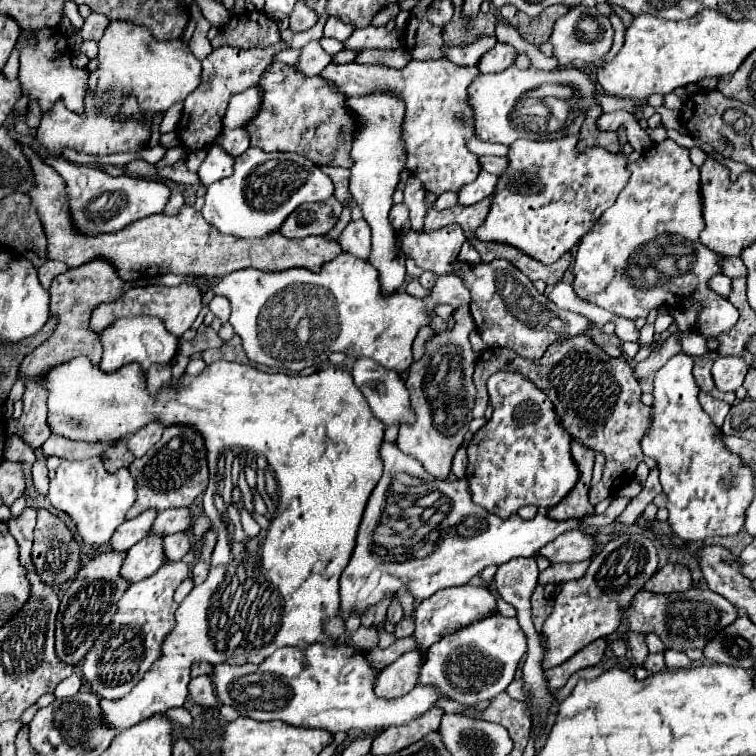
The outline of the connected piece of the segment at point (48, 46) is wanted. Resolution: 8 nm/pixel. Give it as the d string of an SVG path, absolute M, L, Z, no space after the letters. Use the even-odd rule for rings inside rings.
M20 30L20 38L16 42L16 48L20 50L20 96L28 96L28 100L36 100L42 114L48 112L58 100L64 102L68 110L74 110L78 114L84 114L84 96L86 96L86 80L88 70L86 68L74 68L72 56L68 48L66 34L60 30ZM28 34L36 36L36 44L28 44Z

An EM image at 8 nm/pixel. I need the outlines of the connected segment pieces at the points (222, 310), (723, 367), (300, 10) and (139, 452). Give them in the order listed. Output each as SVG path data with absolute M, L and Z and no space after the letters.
M214 296L208 308L210 308L210 312L212 312L216 318L220 318L222 322L228 322L228 318L230 318L230 302L228 302L226 298Z
M720 356L712 366L716 388L722 392L734 392L742 386L750 364L742 356Z
M298 2L292 16L290 16L290 22L292 22L292 32L306 32L310 26L314 26L316 22L316 12L312 12L310 8L306 8L306 4Z
M148 424L146 428L138 430L134 436L126 440L128 450L134 454L134 458L142 458L162 436L162 426L160 424Z

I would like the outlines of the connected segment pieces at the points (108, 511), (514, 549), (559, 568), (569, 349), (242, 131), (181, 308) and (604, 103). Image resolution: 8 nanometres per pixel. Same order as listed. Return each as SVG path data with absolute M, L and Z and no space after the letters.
M98 456L80 462L64 460L56 468L56 476L50 480L48 500L56 510L62 510L72 518L78 534L86 544L102 546L124 522L126 510L130 510L130 506L136 500L136 488L134 478L126 468L118 470L116 474L110 474L104 470L102 460Z
M384 440L380 446L380 458L384 462L384 474L380 482L376 484L360 530L358 530L358 544L354 548L354 554L342 572L342 618L348 618L350 610L366 612L370 606L380 602L382 598L396 594L402 586L408 586L412 596L416 600L426 600L438 590L450 588L450 586L462 586L468 584L472 576L476 576L482 568L490 564L504 564L506 560L518 558L518 556L536 556L538 550L550 542L554 542L560 534L566 534L570 530L582 530L584 534L596 534L596 526L582 526L580 520L550 520L544 514L536 514L532 520L522 520L518 514L510 518L500 518L490 512L486 512L482 506L474 504L468 494L468 480L438 480L430 476L418 460L412 460L410 456L402 454L396 442Z
M590 560L578 562L578 564L552 564L540 574L540 584L564 584L568 580L582 578L586 574L586 568L590 566Z
M576 336L564 342L556 342L552 344L552 348L546 350L546 354L542 356L542 360L538 360L538 364L534 362L522 362L522 358L516 356L514 350L510 348L488 348L476 362L476 372L474 372L474 384L478 388L478 400L476 404L488 404L488 392L486 392L486 380L500 370L516 370L520 374L524 374L528 380L532 380L542 392L546 392L546 396L552 400L554 410L560 418L562 428L570 434L572 440L578 440L582 446L594 450L594 452L602 452L604 454L604 474L600 478L598 484L592 486L590 490L590 504L596 506L600 500L612 496L620 486L628 484L634 480L634 472L636 466L640 462L646 462L650 468L656 468L656 462L650 460L648 456L644 456L642 448L640 448L640 440L646 432L646 426L650 424L650 406L644 406L640 402L640 384L628 364L628 360L624 356L620 358L610 358L602 348L598 348L588 336Z
M234 128L234 130L224 130L214 144L222 146L230 156L240 156L248 146L250 146L250 136L246 132L246 128Z
M182 284L176 288L168 288L168 286L146 286L146 288L132 288L128 292L124 292L120 296L120 300L116 302L108 302L108 304L98 304L94 308L94 314L90 316L90 330L94 334L100 334L102 330L106 330L110 324L114 324L114 320L118 318L134 318L134 316L156 316L166 324L166 330L172 332L174 336L182 336L190 324L196 320L198 312L202 310L202 294L198 292L198 288Z
M600 91L596 92L595 97L599 101L599 104L605 113L617 110L625 110L631 114L635 113L635 104L630 99L609 96L602 94Z

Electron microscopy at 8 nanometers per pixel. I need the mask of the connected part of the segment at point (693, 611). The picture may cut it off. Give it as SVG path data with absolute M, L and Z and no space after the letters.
M690 588L682 594L652 594L652 592L638 592L630 606L622 608L622 618L630 622L634 632L654 632L660 636L666 648L682 650L682 648L698 648L702 650L704 644L716 636L716 630L726 628L738 618L736 608L716 592Z

